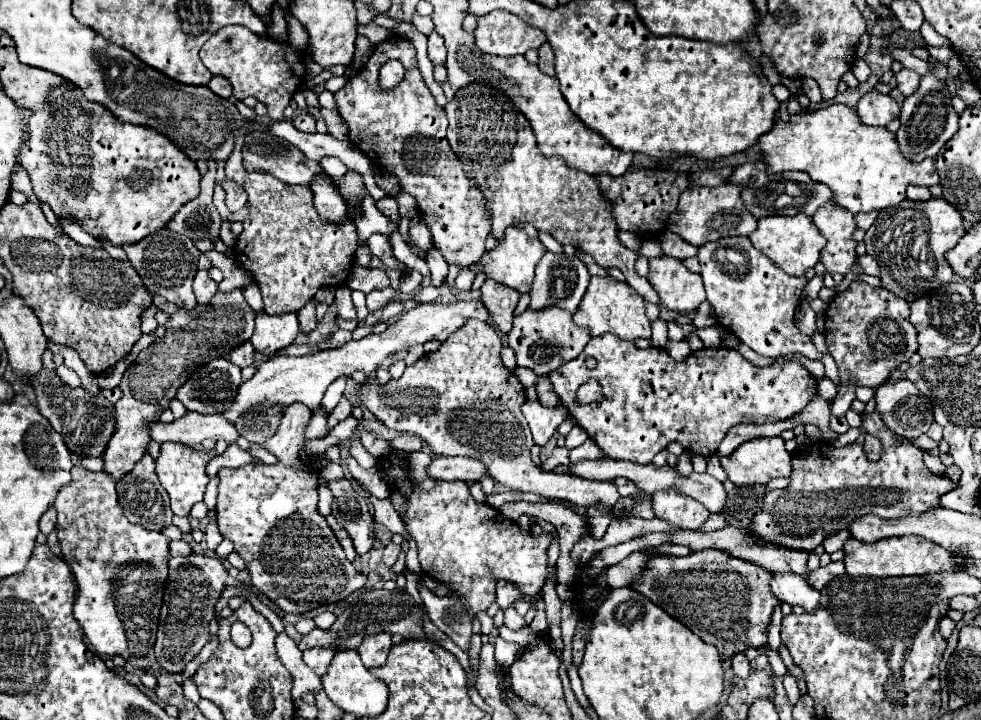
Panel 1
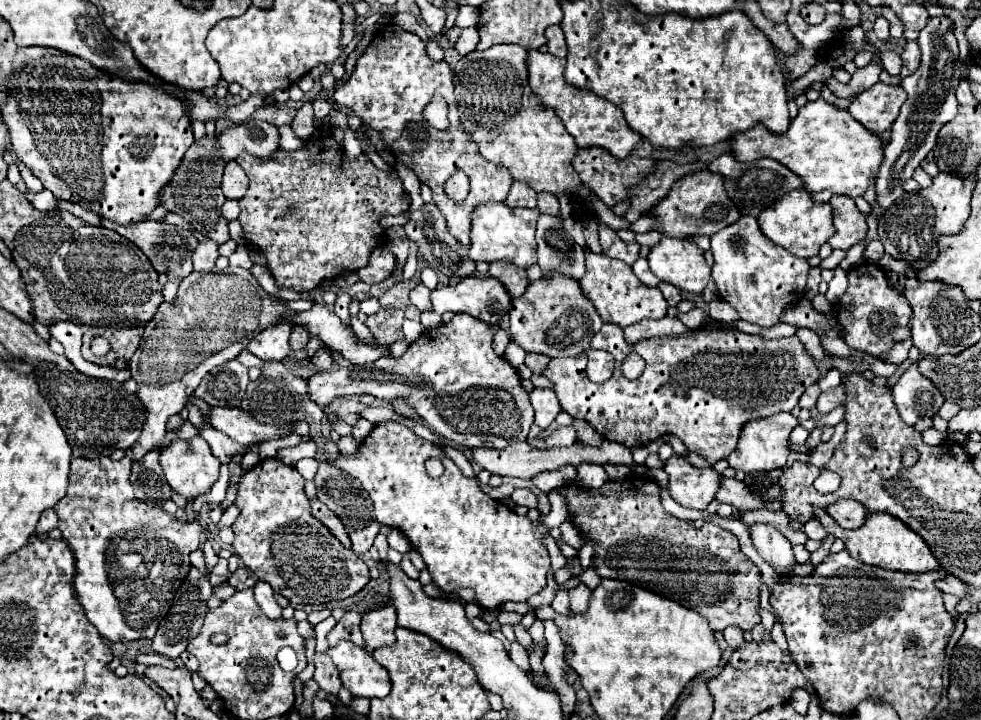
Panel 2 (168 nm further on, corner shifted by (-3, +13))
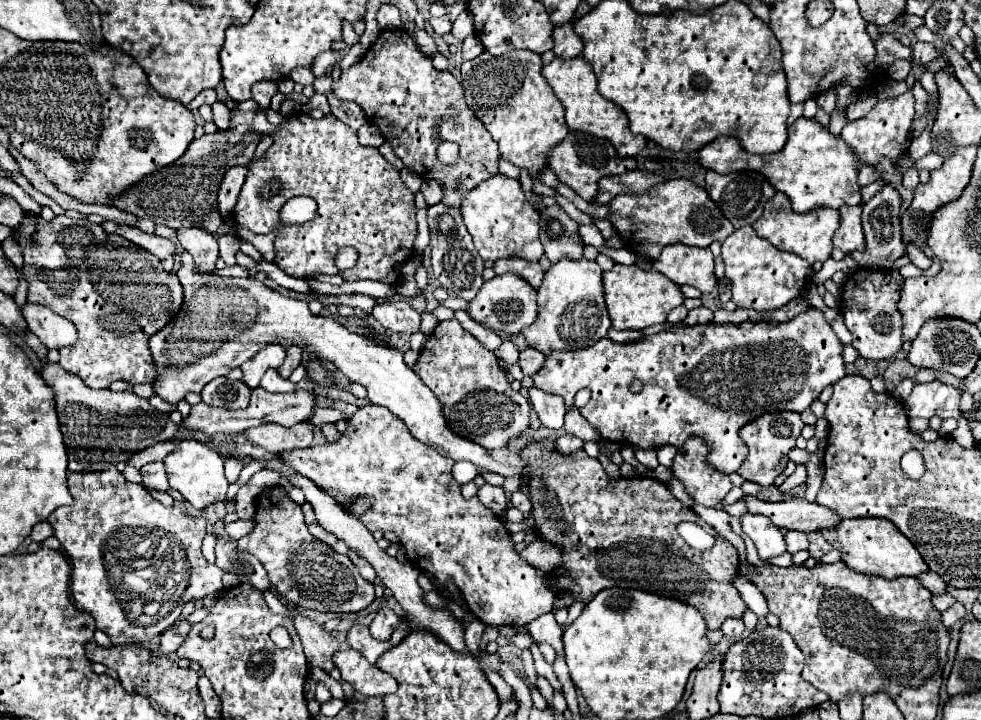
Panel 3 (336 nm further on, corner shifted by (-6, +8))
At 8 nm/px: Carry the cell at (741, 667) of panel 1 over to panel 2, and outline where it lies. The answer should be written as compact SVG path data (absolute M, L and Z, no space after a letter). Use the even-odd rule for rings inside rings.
M730 625L730 627L724 629L724 639L726 639L726 643L728 643L732 649L736 649L736 647L740 647L740 643L744 643L742 631L740 631L740 627L736 627L736 625Z

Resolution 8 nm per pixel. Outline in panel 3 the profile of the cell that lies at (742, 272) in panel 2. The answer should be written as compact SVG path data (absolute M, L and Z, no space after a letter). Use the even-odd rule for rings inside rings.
M743 226L727 236L721 248L721 256L725 262L725 278L731 282L731 300L739 308L749 308L761 314L779 310L793 298L799 298L811 272L811 264L791 252L777 250L767 240L759 238L751 226Z

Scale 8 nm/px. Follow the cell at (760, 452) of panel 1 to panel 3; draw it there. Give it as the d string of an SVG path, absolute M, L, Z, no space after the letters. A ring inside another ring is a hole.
M771 412L771 414L759 416L757 420L743 426L739 436L749 446L749 454L747 454L745 462L741 464L741 468L737 470L737 474L743 480L751 480L761 486L771 486L775 482L775 478L783 472L787 454L791 448L795 448L795 440L801 434L801 428L803 428L803 422L797 412Z

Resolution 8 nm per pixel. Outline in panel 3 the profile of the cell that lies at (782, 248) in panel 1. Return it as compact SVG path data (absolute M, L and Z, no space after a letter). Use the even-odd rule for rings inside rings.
M779 192L773 200L767 202L763 216L757 220L757 224L753 224L753 228L761 238L769 240L779 250L797 254L803 260L807 260L809 264L813 264L817 260L825 262L833 250L831 238L833 238L835 230L839 228L839 212L831 210L831 208L817 208L817 210L811 210L805 214L797 214L797 212L793 212L789 198Z

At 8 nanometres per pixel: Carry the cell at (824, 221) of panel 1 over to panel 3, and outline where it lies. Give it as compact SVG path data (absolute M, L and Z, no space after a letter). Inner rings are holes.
M843 206L839 208L841 214L841 226L833 236L833 246L847 252L863 250L865 248L865 236L861 230L861 206Z

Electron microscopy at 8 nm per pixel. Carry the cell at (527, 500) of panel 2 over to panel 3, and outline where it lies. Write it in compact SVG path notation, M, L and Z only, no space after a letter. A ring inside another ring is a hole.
M519 490L511 494L511 506L519 508L523 514L529 514L531 512L531 500L523 492L519 492Z

